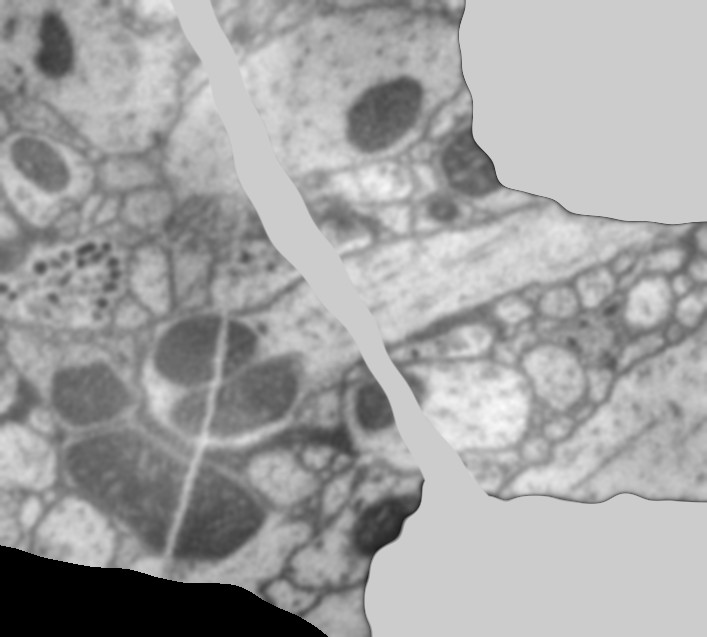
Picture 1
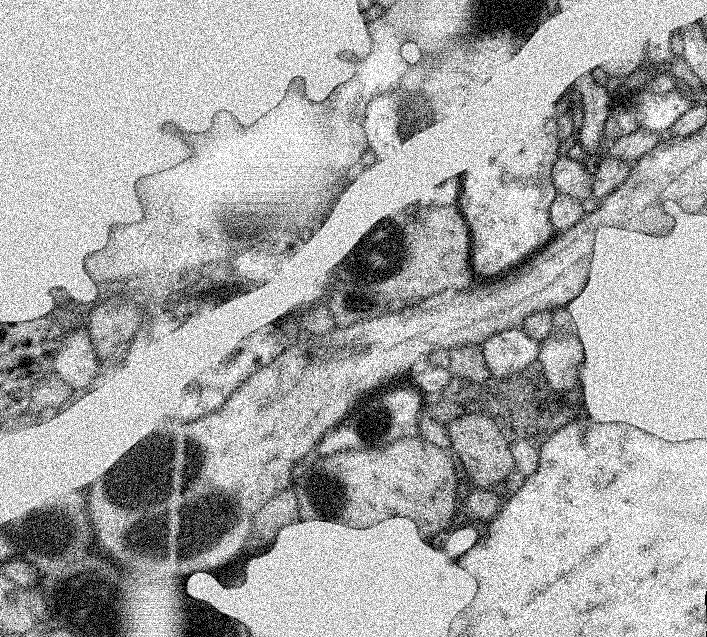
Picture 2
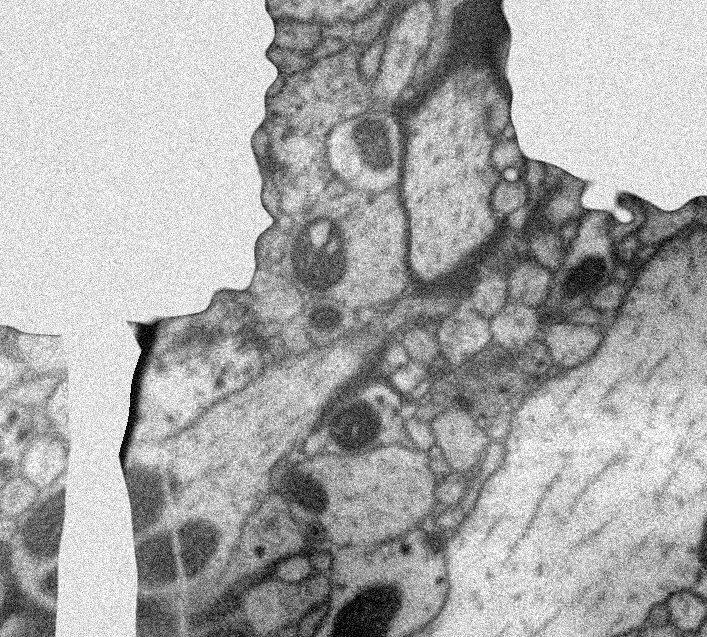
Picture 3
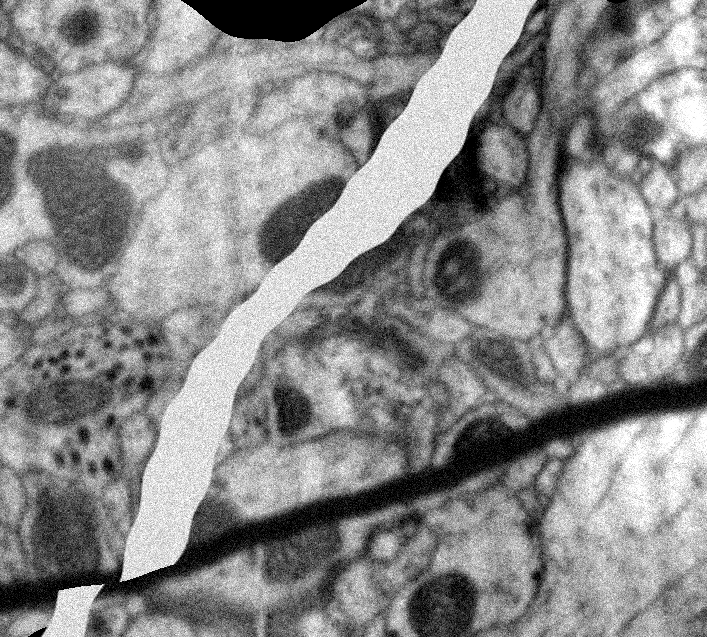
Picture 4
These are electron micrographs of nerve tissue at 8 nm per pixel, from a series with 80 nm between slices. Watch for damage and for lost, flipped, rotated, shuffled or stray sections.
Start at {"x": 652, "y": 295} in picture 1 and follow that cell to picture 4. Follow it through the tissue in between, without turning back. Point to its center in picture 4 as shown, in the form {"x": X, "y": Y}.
{"x": 668, "y": 345}

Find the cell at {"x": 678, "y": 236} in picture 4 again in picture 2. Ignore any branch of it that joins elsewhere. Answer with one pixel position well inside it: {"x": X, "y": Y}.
{"x": 567, "y": 211}

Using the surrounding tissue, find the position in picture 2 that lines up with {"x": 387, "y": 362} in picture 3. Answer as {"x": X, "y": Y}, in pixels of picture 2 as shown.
{"x": 424, "y": 357}

